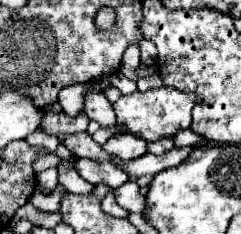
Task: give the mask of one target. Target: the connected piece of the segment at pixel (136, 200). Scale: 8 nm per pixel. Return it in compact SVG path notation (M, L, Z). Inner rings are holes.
M127 181L125 185L113 189L113 193L115 193L115 201L117 201L121 207L129 209L131 213L143 213L145 201L143 201L143 197L139 195L139 185L137 185L135 181Z

